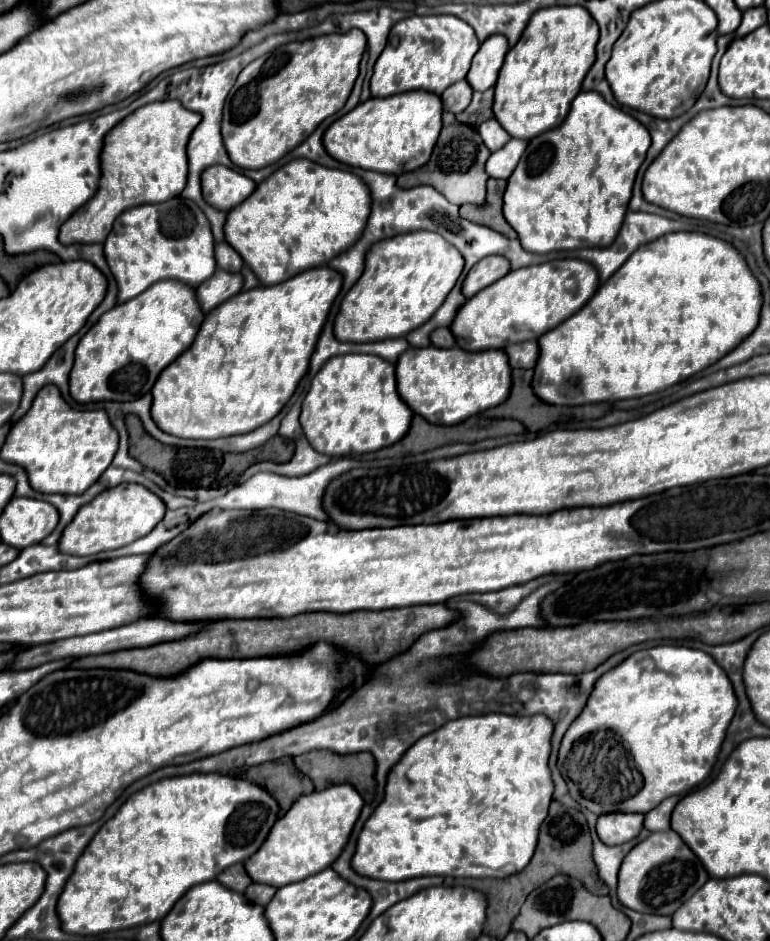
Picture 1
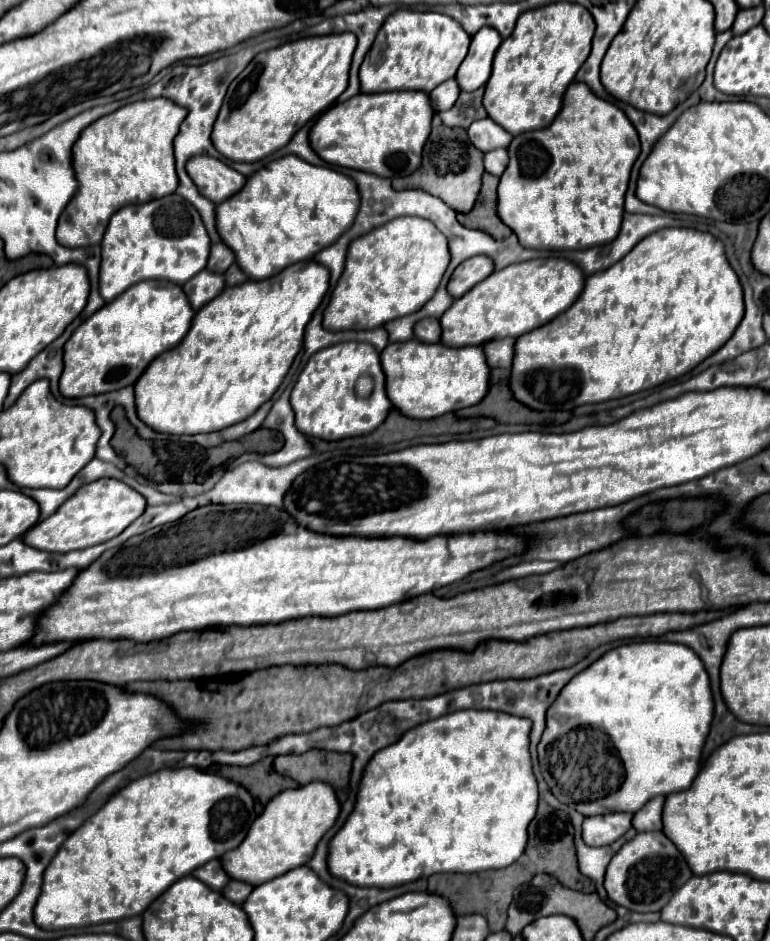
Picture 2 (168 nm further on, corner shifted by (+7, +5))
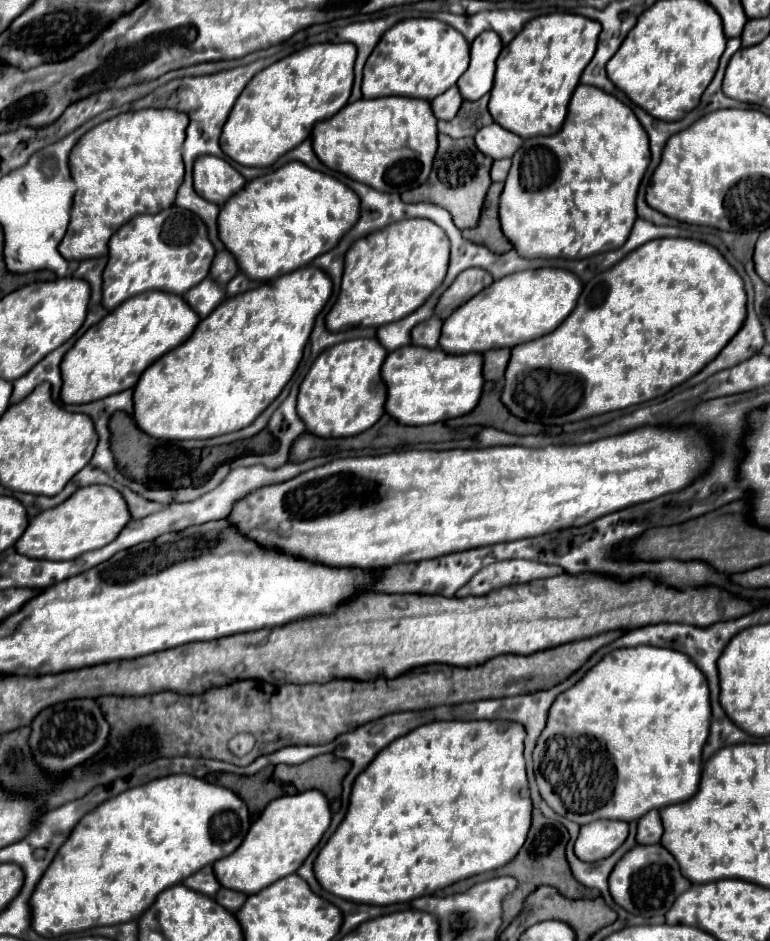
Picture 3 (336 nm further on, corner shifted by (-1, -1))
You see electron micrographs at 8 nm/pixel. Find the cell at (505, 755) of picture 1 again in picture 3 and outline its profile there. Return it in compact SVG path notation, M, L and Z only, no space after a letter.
M502 720L430 722L396 738L352 784L348 812L314 860L320 886L356 904L388 906L432 894L458 880L508 864L522 848L532 818L524 762L524 728Z

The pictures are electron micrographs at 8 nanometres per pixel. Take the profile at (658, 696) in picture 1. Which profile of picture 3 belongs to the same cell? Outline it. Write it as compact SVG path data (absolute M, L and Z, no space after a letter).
M634 646L634 648L620 648L608 652L598 664L594 664L582 680L578 680L572 688L564 690L554 702L548 712L546 728L538 736L536 748L534 748L534 776L540 790L542 800L560 816L584 826L594 820L638 820L646 812L654 808L664 808L670 804L678 804L684 800L690 800L700 784L700 772L702 772L702 746L706 744L710 730L710 700L708 700L708 682L704 680L704 674L684 656L682 652L668 650L668 648L654 648L654 646Z

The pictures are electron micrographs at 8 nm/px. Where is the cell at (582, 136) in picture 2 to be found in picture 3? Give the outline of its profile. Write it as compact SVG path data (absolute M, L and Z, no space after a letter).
M580 84L570 100L570 110L568 110L568 116L566 116L560 132L556 132L552 136L526 138L524 144L512 156L512 168L508 172L508 178L504 182L504 190L500 196L502 232L514 244L516 252L522 258L578 258L580 260L580 258L588 258L588 256L594 256L600 252L616 250L624 244L624 240L628 240L628 232L632 230L632 224L636 220L636 194L638 194L638 186L640 186L648 166L650 166L650 144L648 144L648 136L646 136L642 124L638 122L636 114L626 104L622 104L618 98L606 94L604 90L600 90L596 86Z

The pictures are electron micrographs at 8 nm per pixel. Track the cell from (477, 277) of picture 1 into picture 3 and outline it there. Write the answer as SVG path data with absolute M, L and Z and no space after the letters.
M470 268L464 270L452 286L438 298L438 304L434 308L434 314L440 320L446 320L458 306L468 302L472 296L482 292L486 286L492 284L492 276L482 268Z

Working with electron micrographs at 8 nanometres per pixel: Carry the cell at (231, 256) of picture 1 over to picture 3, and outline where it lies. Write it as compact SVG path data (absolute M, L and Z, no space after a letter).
M224 250L224 252L216 254L216 260L212 260L212 272L208 276L212 280L216 280L220 286L226 286L236 272L238 272L238 266L236 266L232 254Z

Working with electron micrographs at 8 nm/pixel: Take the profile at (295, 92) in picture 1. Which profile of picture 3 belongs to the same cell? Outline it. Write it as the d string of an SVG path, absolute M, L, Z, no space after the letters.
M312 44L258 72L248 82L244 92L238 96L224 124L220 136L220 148L224 150L224 154L228 154L234 162L244 166L270 166L282 154L302 144L310 136L312 126L316 122L334 116L348 102L354 80L354 72L352 72L354 60L356 60L354 44Z

